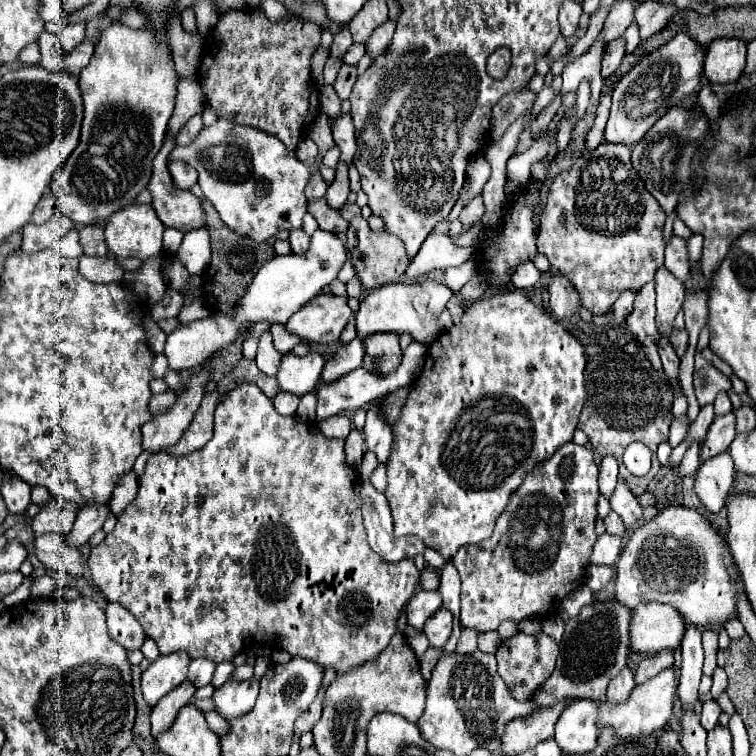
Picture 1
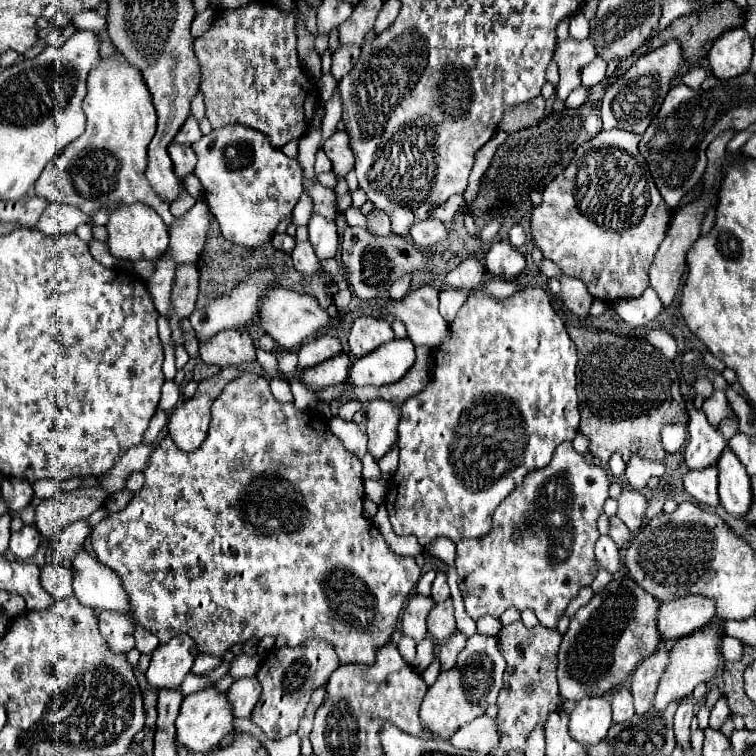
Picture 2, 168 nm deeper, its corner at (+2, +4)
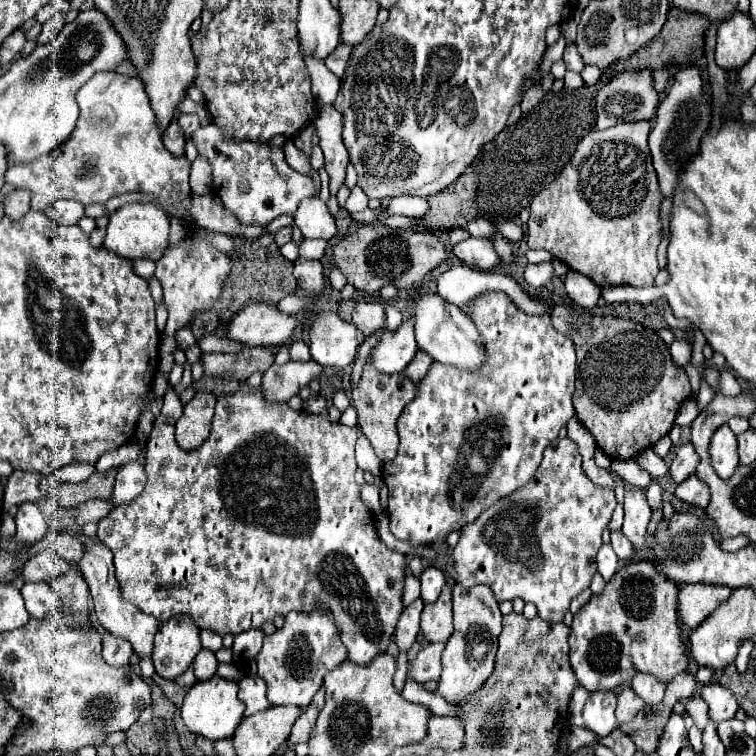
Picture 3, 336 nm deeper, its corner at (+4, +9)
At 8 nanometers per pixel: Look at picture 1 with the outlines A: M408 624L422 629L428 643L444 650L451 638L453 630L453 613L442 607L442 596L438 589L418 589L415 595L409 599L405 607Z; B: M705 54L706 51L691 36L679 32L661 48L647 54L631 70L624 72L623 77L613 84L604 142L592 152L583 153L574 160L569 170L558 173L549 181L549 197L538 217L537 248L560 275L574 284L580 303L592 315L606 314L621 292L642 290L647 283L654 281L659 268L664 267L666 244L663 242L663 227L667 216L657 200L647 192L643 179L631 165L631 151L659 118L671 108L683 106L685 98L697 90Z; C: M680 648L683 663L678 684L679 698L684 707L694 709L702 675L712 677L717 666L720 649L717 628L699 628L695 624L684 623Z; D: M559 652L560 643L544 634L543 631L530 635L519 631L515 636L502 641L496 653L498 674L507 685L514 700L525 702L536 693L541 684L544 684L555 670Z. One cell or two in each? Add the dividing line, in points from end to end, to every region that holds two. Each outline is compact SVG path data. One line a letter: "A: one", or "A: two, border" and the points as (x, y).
A: two, border (441, 606), (431, 617), (422, 628)
B: two, border (604, 141), (623, 143), (631, 147)
C: two, border (702, 628), (703, 651), (702, 674)
D: one

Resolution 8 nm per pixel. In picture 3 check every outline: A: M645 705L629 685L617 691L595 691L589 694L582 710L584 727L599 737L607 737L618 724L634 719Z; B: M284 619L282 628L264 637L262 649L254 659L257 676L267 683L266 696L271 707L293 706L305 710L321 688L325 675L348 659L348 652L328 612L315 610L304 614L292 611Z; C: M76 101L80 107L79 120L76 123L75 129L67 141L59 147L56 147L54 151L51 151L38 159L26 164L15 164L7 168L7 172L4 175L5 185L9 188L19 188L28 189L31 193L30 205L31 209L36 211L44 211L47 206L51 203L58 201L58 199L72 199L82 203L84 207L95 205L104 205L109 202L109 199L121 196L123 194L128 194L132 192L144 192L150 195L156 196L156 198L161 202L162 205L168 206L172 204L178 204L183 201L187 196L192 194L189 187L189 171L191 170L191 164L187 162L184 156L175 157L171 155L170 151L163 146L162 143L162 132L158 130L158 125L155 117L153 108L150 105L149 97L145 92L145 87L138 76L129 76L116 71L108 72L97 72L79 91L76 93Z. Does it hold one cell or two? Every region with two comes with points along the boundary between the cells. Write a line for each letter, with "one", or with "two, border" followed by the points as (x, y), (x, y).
A: two, border (616, 691), (613, 714), (618, 723)
B: one
C: one

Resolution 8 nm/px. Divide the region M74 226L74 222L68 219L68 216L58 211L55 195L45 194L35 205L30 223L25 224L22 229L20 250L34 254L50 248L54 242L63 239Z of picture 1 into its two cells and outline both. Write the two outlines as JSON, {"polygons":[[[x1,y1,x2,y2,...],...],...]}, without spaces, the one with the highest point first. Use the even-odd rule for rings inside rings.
{"polygons":[[[52,193,45,194,42,200,39,200,37,205,35,205,33,214,31,214,30,223,37,225,44,224,48,220,51,220,57,212,57,199,55,195,52,195]],[[62,212,55,213,55,216,44,224,25,224,22,229,22,244,20,250,27,254,34,254,40,250,50,248,54,242,63,239,73,227,74,222]]]}

